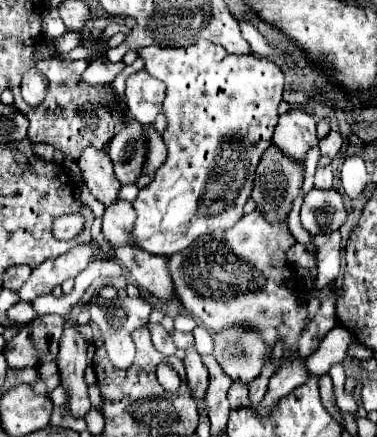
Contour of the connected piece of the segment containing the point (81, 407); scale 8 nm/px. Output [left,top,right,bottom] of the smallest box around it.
[56,320,92,418]

